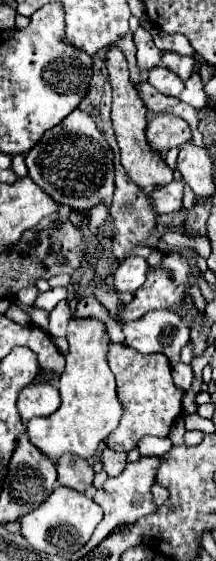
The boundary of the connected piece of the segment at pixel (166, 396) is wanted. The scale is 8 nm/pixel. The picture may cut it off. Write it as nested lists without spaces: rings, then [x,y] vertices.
[[[110,343],[108,347],[108,365],[116,377],[120,401],[124,405],[124,415],[120,425],[108,435],[106,445],[114,451],[130,451],[136,443],[146,437],[166,437],[174,425],[174,421],[184,413],[182,399],[186,391],[178,389],[170,375],[170,361],[160,353],[142,355],[132,347],[122,343]]]

